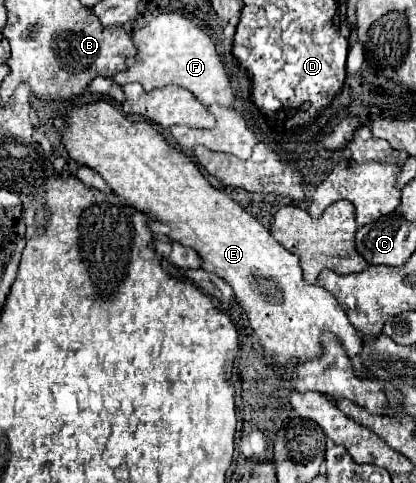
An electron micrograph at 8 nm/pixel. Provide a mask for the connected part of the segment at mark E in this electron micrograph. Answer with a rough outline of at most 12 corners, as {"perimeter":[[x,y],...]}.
{"perimeter":[[101,100],[61,134],[133,208],[233,288],[293,368],[361,338],[299,258],[151,122]]}

